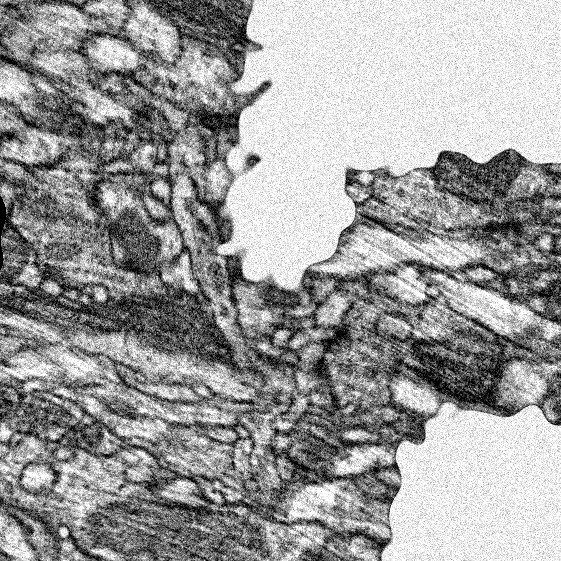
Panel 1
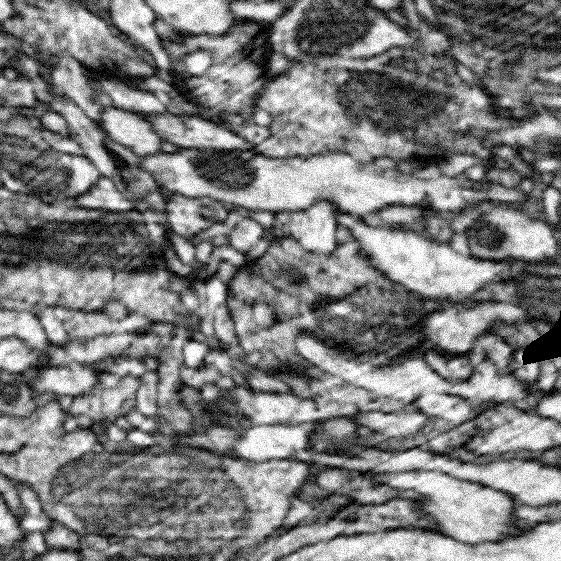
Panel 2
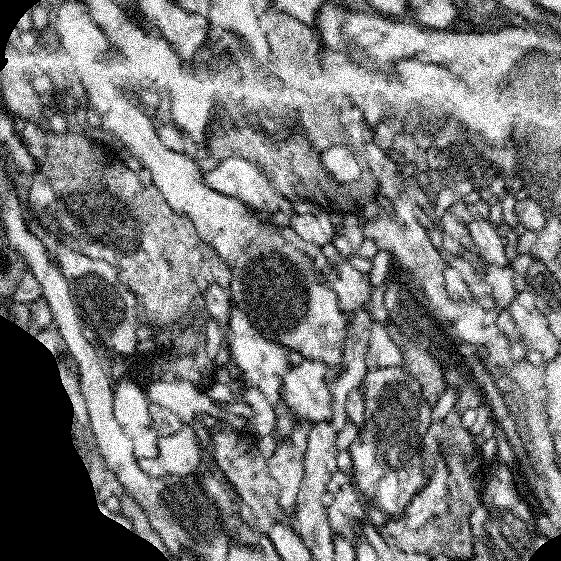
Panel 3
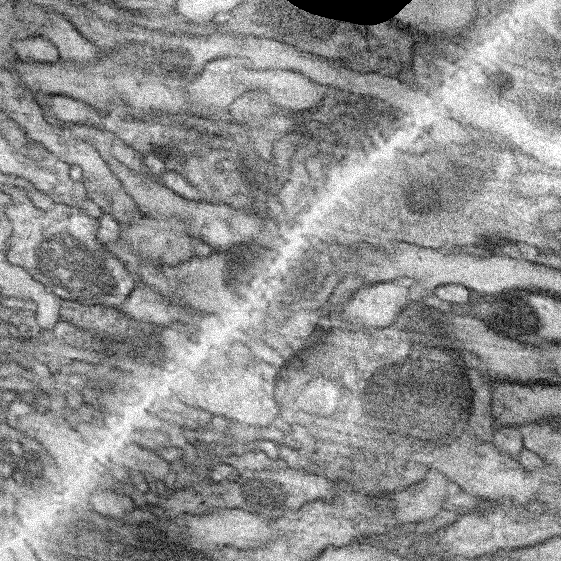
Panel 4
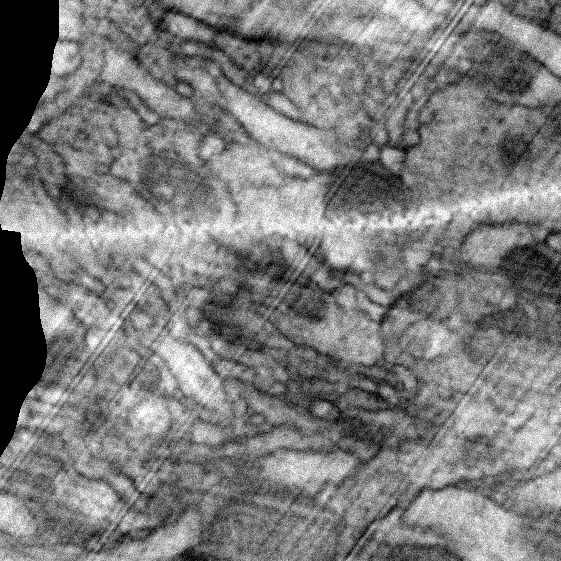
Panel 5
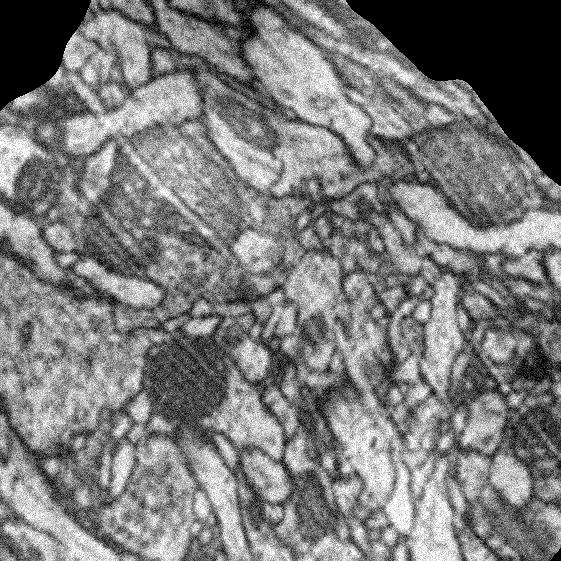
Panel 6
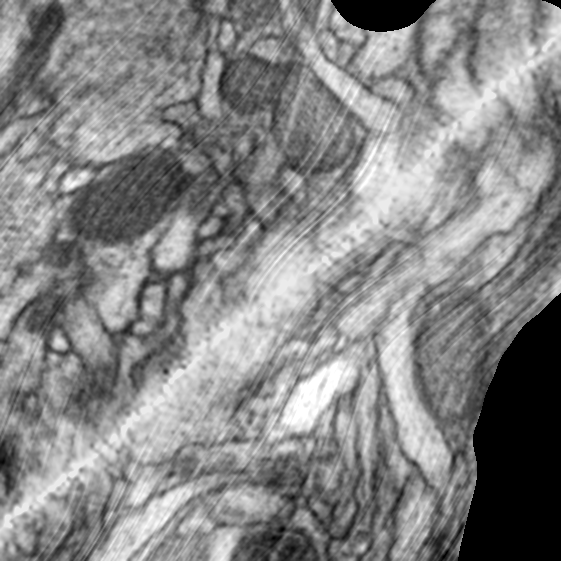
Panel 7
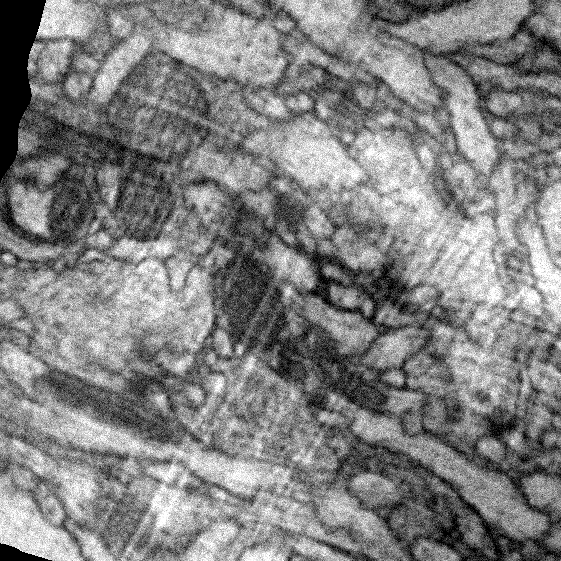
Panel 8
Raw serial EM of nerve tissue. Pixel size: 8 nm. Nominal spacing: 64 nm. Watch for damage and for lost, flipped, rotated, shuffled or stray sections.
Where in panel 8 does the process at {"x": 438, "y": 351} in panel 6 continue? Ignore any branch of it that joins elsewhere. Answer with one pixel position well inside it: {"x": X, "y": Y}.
{"x": 472, "y": 135}

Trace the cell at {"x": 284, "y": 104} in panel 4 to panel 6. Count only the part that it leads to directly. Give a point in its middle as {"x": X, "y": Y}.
{"x": 31, "y": 542}

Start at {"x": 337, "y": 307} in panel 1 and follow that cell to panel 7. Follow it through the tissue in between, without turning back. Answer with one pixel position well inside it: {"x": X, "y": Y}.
{"x": 197, "y": 163}

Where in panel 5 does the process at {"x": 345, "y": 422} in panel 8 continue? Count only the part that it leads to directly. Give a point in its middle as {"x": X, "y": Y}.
{"x": 276, "y": 100}

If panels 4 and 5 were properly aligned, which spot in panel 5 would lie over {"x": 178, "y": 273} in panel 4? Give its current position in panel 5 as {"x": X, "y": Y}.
{"x": 280, "y": 195}

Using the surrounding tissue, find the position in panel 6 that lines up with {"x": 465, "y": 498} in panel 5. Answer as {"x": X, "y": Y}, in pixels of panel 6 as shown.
{"x": 289, "y": 99}

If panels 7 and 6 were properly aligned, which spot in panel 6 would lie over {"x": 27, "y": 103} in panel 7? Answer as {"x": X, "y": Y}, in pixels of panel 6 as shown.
{"x": 56, "y": 463}

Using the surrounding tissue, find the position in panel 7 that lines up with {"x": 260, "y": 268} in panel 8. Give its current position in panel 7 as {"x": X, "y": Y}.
{"x": 169, "y": 202}

